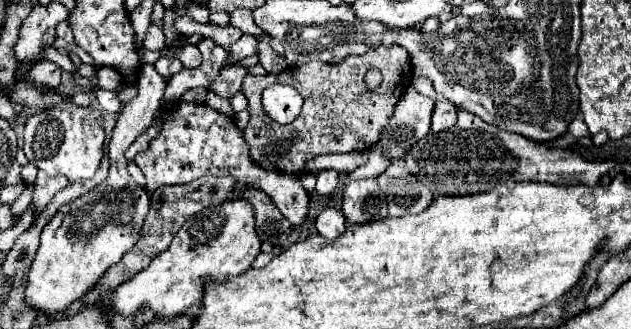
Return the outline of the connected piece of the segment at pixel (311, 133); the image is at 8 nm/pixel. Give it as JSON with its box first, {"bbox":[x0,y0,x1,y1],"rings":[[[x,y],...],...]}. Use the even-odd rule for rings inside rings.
{"bbox":[241,46,411,172],"rings":[[[375,46],[361,56],[349,56],[339,64],[327,64],[313,60],[299,68],[287,68],[279,76],[251,76],[243,80],[241,92],[249,100],[251,120],[245,128],[245,140],[251,148],[251,158],[263,168],[301,172],[309,160],[323,154],[343,154],[343,152],[365,152],[375,142],[381,140],[389,116],[395,112],[395,104],[407,84],[411,84],[411,60],[403,46]],[[367,70],[379,70],[383,82],[373,92],[365,86]],[[271,84],[291,84],[303,96],[301,116],[293,124],[275,122],[261,104],[261,94]]]}

